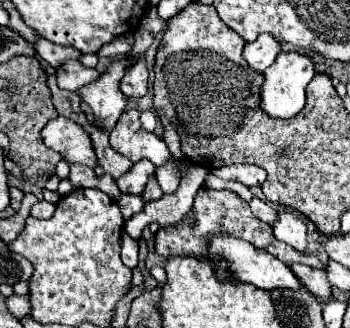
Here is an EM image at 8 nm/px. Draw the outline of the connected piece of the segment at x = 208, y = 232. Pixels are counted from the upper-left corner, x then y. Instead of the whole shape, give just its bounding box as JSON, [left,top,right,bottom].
[155,187,321,267]

